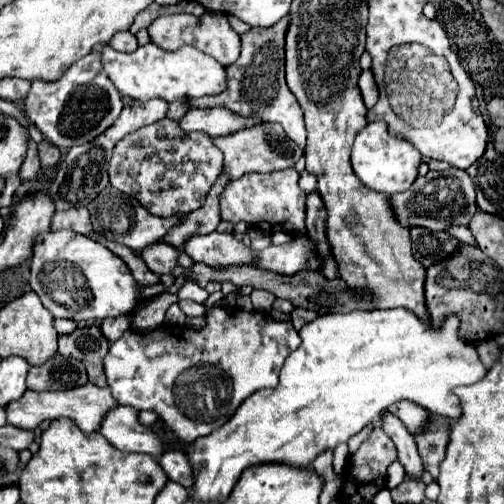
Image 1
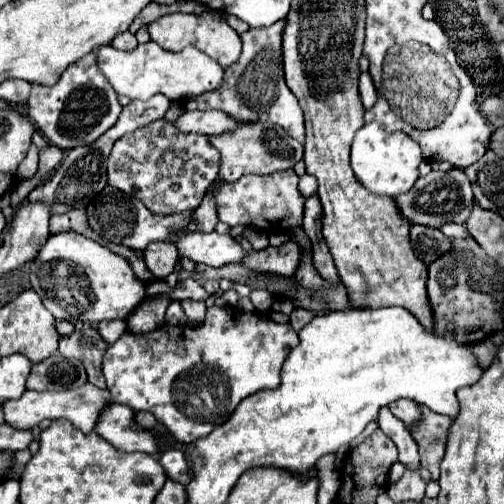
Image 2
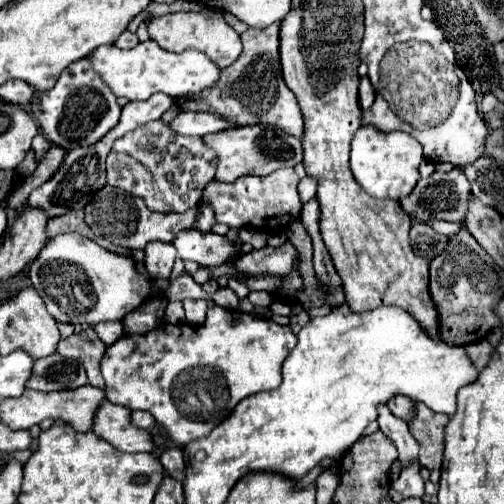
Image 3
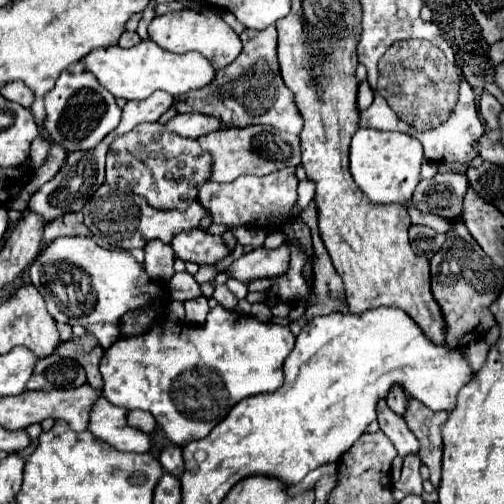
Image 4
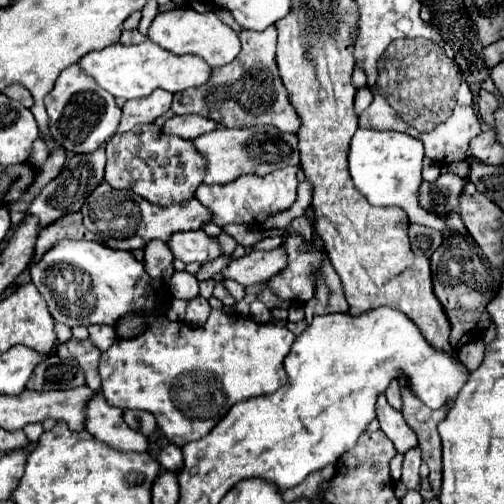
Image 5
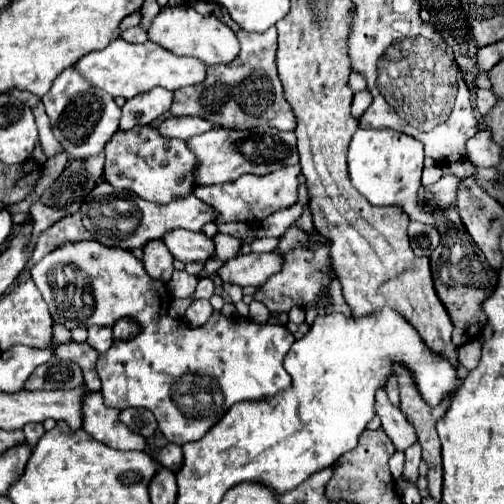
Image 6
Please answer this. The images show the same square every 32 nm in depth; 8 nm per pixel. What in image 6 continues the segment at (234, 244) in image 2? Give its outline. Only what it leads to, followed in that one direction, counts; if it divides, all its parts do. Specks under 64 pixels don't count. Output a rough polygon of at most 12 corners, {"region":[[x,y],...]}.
{"region":[[168,232],[164,244],[182,262],[216,252],[204,232]]}

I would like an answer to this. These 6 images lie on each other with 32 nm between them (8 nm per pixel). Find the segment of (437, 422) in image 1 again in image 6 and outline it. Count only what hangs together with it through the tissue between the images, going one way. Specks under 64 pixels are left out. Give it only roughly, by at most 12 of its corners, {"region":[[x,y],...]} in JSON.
{"region":[[396,372],[400,410],[414,426],[428,464],[428,490],[442,496],[442,456],[436,422],[450,398],[428,408],[408,372]]}

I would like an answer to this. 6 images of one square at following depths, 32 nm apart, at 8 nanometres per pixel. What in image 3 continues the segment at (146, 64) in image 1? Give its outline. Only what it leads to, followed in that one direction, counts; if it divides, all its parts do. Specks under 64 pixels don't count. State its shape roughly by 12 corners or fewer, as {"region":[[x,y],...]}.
{"region":[[100,46],[92,66],[116,96],[176,100],[212,88],[202,52]]}

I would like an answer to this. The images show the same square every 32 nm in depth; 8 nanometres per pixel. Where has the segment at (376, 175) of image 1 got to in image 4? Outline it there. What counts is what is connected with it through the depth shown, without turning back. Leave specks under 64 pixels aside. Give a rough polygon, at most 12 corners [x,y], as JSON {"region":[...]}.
{"region":[[358,128],[350,172],[376,204],[406,204],[422,148],[404,132]]}

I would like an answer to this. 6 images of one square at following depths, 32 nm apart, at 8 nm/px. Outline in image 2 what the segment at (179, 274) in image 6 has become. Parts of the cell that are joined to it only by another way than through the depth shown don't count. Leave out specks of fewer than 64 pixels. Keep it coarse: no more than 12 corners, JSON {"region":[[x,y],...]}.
{"region":[[194,280],[176,284],[174,300],[208,300],[208,292]]}

